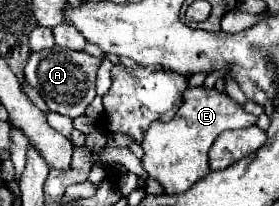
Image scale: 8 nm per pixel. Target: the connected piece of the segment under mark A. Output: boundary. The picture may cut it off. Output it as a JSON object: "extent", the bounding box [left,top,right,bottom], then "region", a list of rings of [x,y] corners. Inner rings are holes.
{"extent":[25,46,101,118],"region":[[[53,46],[49,50],[33,52],[25,66],[25,80],[37,88],[51,112],[77,118],[95,98],[95,76],[101,66],[101,58],[89,56],[85,52],[75,52],[69,48]]]}

